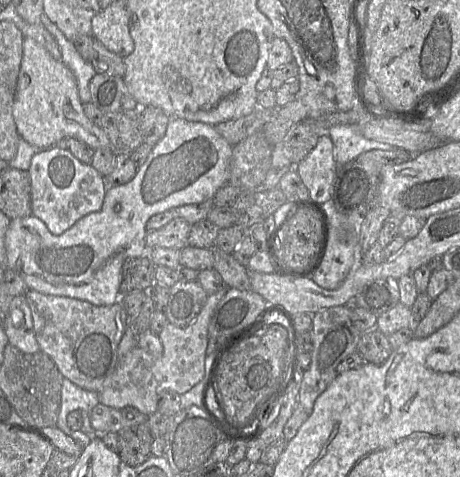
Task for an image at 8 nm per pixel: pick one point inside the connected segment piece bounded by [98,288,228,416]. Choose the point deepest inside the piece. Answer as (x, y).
(139, 379)

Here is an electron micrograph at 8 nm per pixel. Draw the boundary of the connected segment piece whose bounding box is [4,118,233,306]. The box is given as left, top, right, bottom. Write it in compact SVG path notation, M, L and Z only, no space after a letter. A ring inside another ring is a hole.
M171 118L164 137L152 148L146 161L128 183L108 188L102 208L79 219L63 234L53 235L35 216L11 220L5 233L7 265L5 270L16 272L29 290L42 294L87 301L96 306L111 306L121 297L121 271L125 260L148 255L146 223L153 215L187 204L212 200L215 193L229 180L231 146L214 126Z

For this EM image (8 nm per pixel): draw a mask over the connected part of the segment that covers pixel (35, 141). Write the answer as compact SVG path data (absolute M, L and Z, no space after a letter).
M24 38L23 55L16 84L13 119L18 135L28 144L39 148L52 148L62 139L75 138L96 150L115 150L101 127L93 124L85 115L76 79L70 69L55 60L34 39Z

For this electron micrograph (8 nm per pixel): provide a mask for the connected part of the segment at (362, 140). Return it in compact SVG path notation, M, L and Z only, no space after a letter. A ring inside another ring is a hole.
M360 124L333 125L327 130L333 143L333 156L337 165L343 165L370 150L391 150L394 147L383 142L366 139Z

